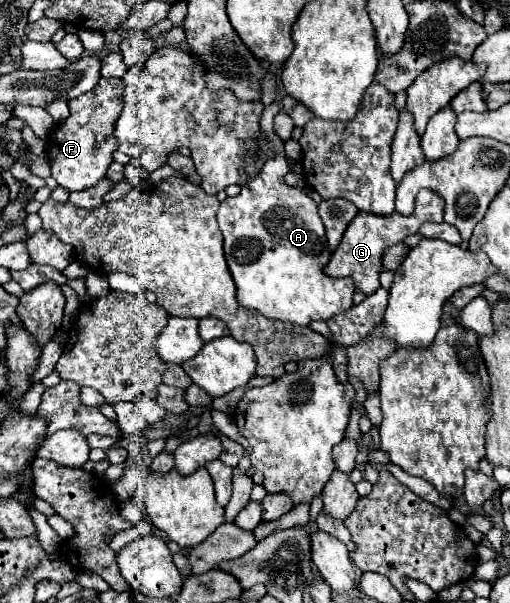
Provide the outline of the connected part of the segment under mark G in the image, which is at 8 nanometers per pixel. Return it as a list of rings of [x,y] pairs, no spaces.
[[[424,189],[424,191],[418,193],[416,201],[418,201],[418,211],[412,213],[410,217],[402,217],[398,213],[392,213],[392,215],[386,215],[386,217],[378,217],[378,215],[372,215],[372,213],[358,213],[352,219],[352,225],[348,225],[338,249],[332,253],[332,259],[330,259],[328,267],[324,269],[324,273],[330,275],[330,277],[350,277],[350,279],[354,279],[356,291],[360,291],[364,295],[372,295],[380,287],[378,277],[382,273],[384,251],[388,247],[404,241],[408,235],[418,233],[422,223],[442,221],[444,201],[440,201],[440,197],[436,197],[436,193]]]

